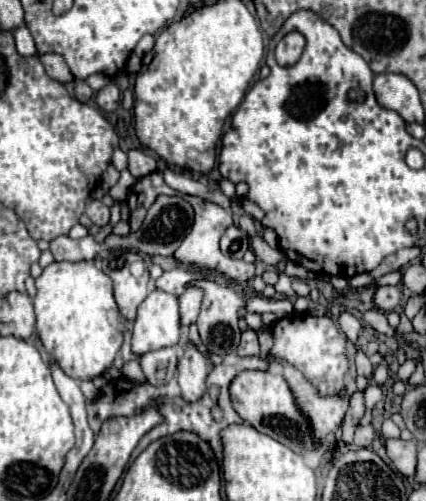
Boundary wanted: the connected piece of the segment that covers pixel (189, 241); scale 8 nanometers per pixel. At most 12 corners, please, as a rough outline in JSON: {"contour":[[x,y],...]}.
{"contour":[[185,195],[193,229],[175,259],[213,269],[235,283],[253,279],[255,265],[225,257],[219,239],[231,213]]}

